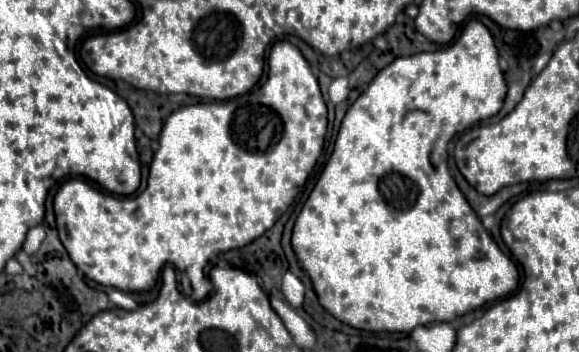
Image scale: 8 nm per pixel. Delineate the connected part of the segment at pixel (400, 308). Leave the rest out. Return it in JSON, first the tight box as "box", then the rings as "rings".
{"box":[292,19,520,333],"rings":[[[472,19],[466,23],[458,41],[452,43],[450,47],[440,49],[440,51],[432,51],[432,53],[418,53],[418,55],[394,59],[390,65],[386,65],[374,77],[368,91],[362,93],[354,101],[354,105],[348,109],[348,113],[342,121],[342,127],[338,131],[334,151],[332,151],[316,187],[312,189],[308,201],[304,203],[304,207],[296,219],[296,225],[294,225],[294,233],[292,233],[294,253],[296,253],[298,261],[302,263],[302,267],[306,269],[306,273],[310,275],[320,305],[328,313],[332,313],[338,321],[342,321],[350,327],[356,327],[356,329],[364,329],[364,331],[410,333],[418,325],[428,325],[428,323],[438,323],[438,321],[440,323],[454,321],[454,319],[466,315],[468,311],[474,311],[474,309],[486,305],[488,301],[510,295],[518,288],[520,281],[518,267],[514,265],[512,259],[508,259],[500,251],[500,247],[488,235],[488,231],[484,229],[484,225],[480,223],[480,219],[476,217],[476,213],[472,211],[472,207],[468,205],[468,201],[464,199],[464,195],[460,193],[456,181],[452,179],[452,175],[448,171],[448,141],[456,133],[468,129],[470,125],[484,121],[488,117],[494,117],[504,105],[506,91],[508,91],[508,85],[506,85],[504,73],[498,65],[498,51],[496,51],[494,39],[492,39],[490,31],[480,21]]]}

